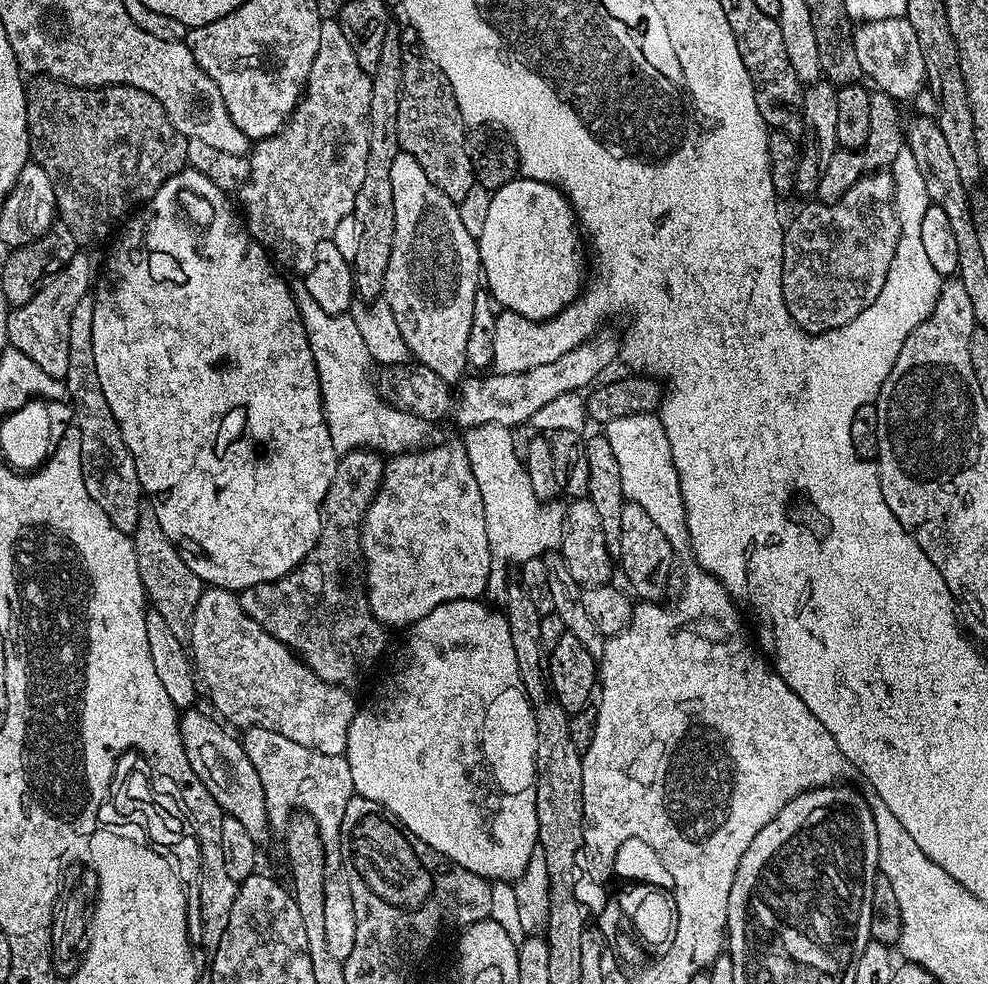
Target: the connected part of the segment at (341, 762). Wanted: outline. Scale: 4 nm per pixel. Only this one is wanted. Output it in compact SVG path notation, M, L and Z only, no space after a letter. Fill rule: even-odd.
M259 726L243 729L242 743L246 750L246 758L250 758L254 770L258 770L258 782L262 782L262 790L266 794L269 821L287 821L293 813L299 810L318 826L320 840L324 843L324 867L328 871L324 881L326 946L330 946L330 954L334 954L334 958L344 961L350 958L350 950L354 950L354 930L356 929L354 898L350 894L347 880L340 873L342 814L346 814L346 802L350 802L354 794L348 761L343 756L331 756L322 754L318 750L310 750L310 746L290 742L286 734L278 734L274 730Z

